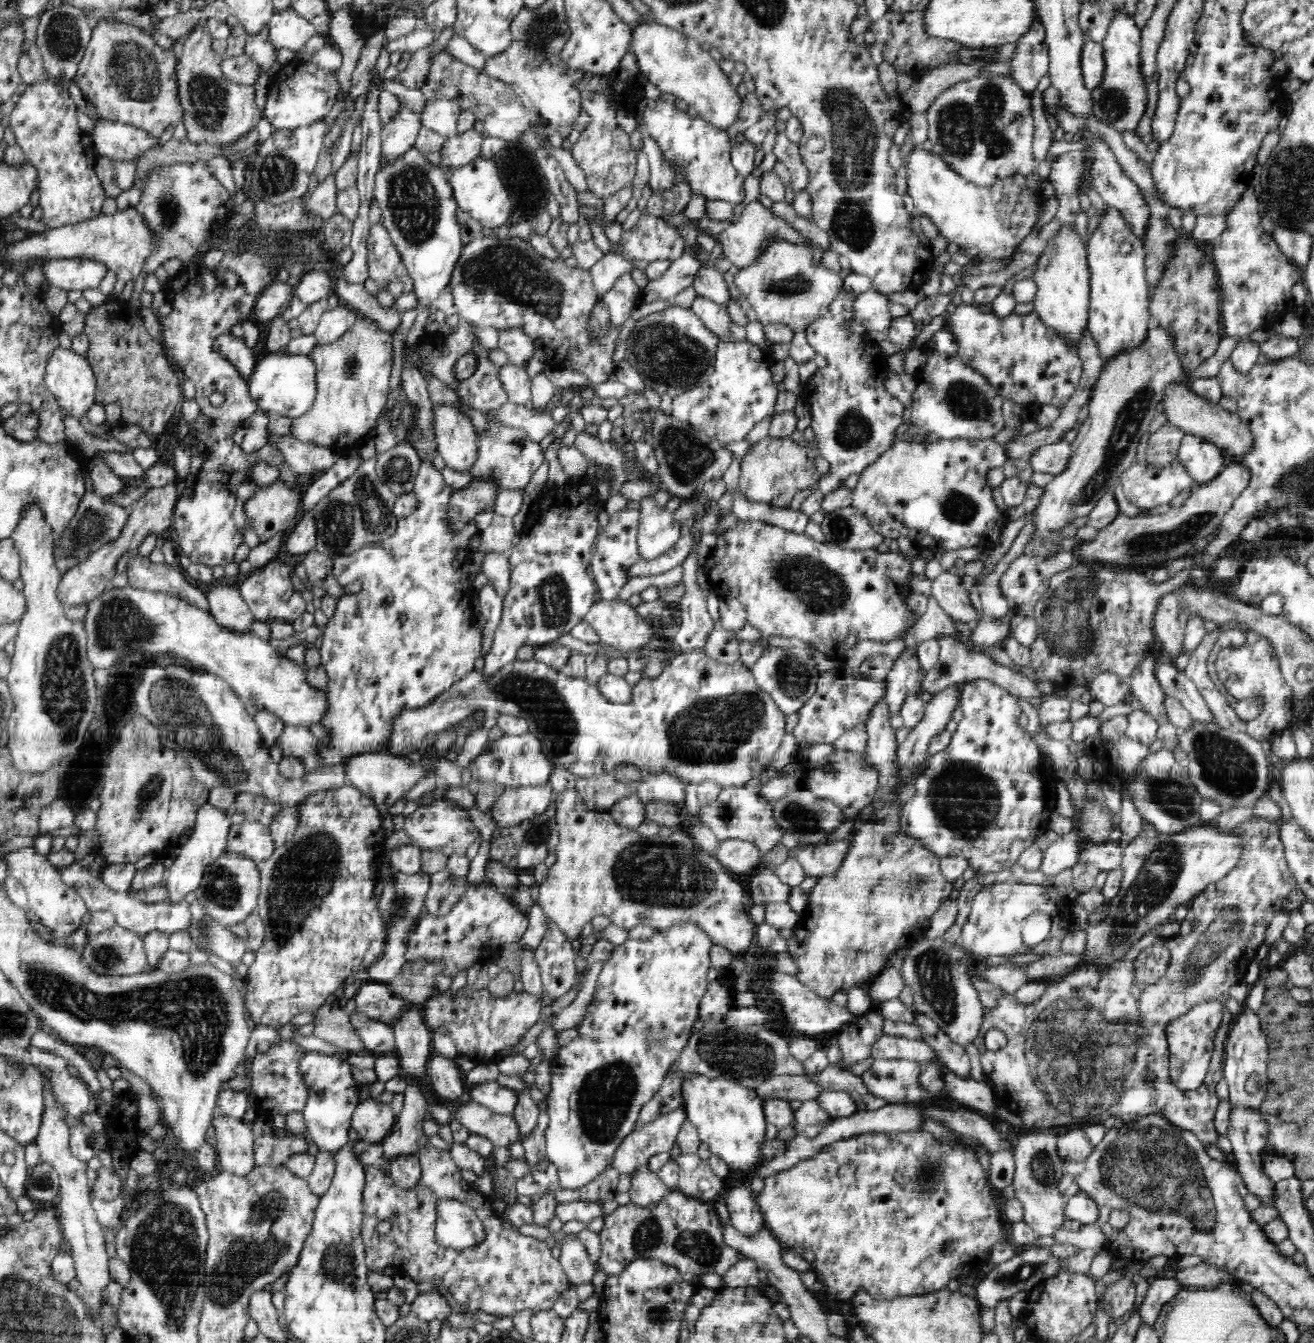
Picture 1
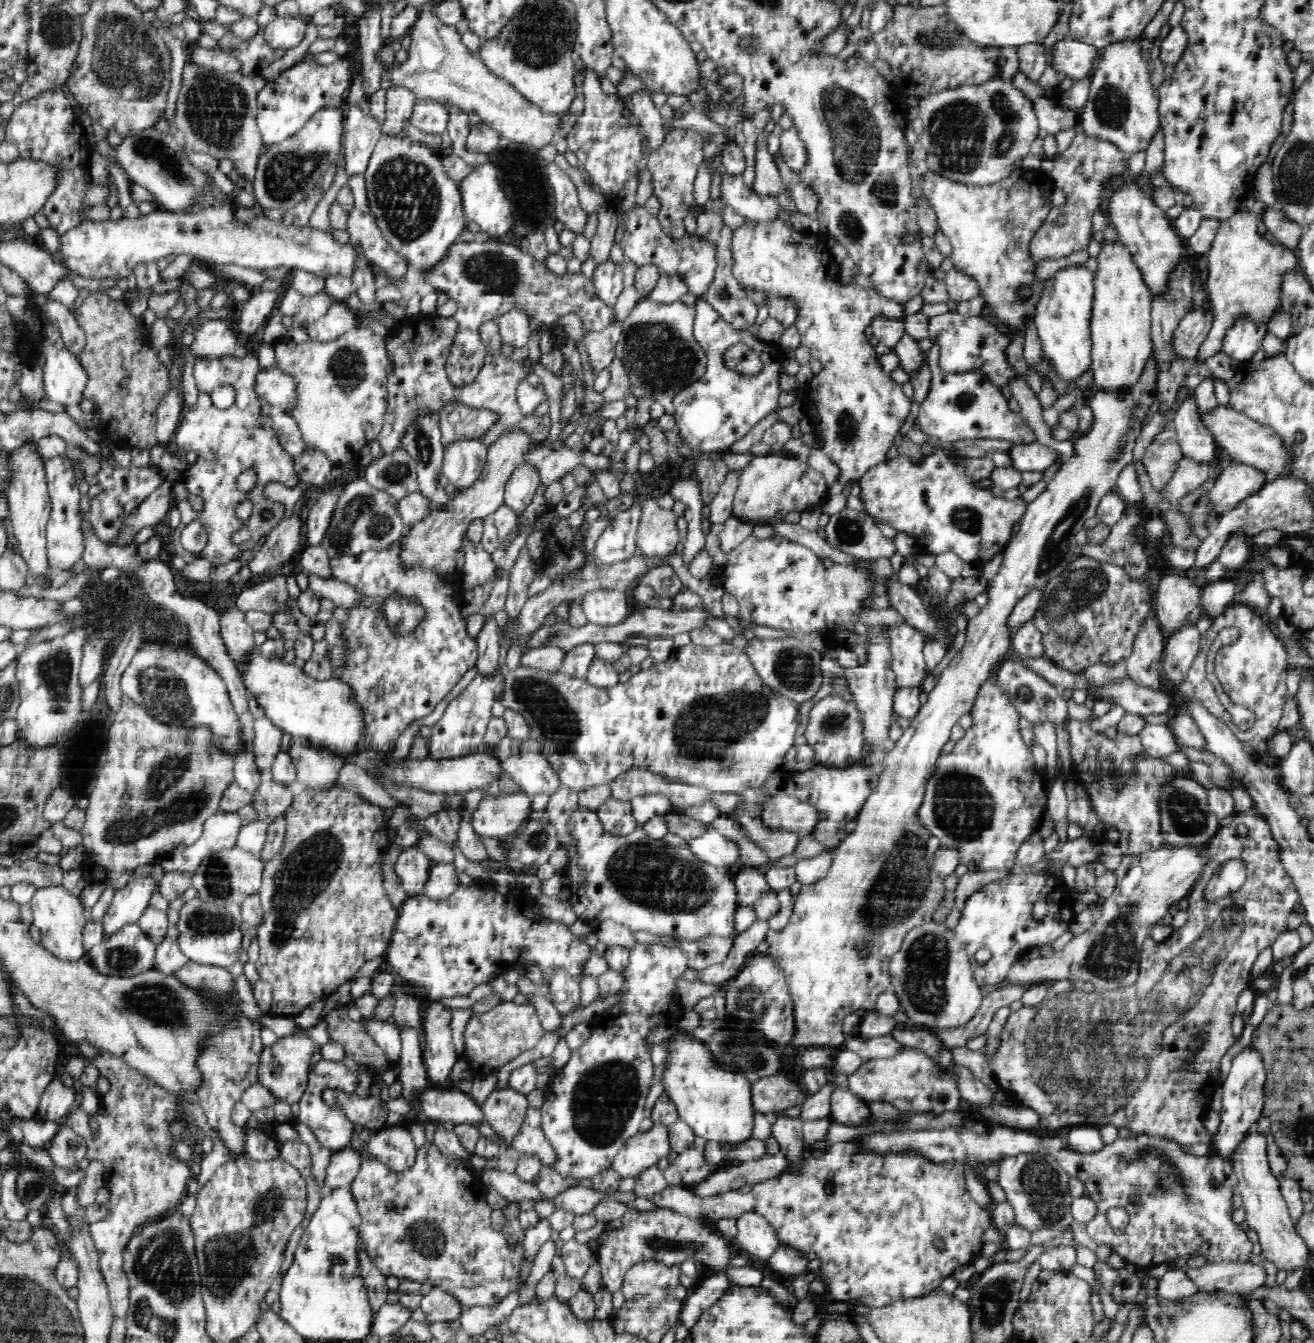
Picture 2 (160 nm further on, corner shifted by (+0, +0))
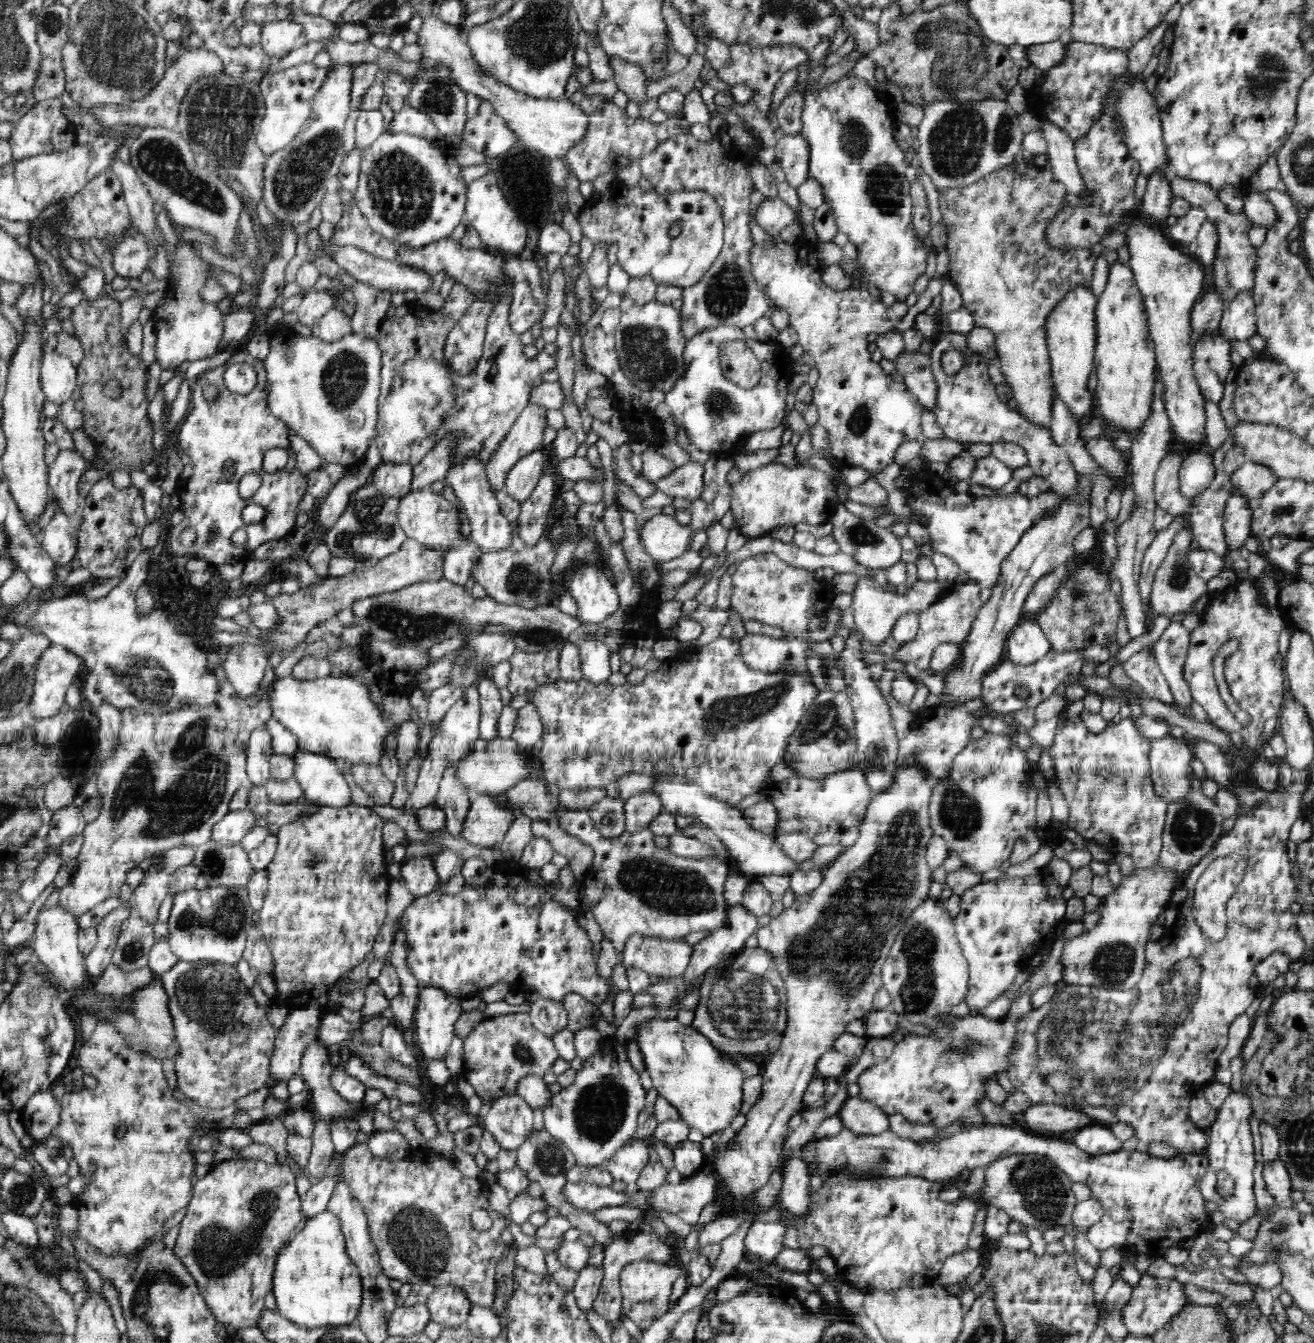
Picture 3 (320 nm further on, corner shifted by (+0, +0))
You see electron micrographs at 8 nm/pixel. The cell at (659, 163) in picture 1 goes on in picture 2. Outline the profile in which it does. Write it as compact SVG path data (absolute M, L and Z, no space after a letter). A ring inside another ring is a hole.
M648 89L634 92L630 96L630 102L632 112L638 116L639 124L648 140L648 148L653 151L661 147L666 132L663 129L662 116L656 109L651 94Z

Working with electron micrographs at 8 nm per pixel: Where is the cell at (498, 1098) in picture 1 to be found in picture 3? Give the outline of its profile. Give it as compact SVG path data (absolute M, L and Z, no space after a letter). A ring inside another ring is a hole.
M508 1094L496 1099L496 1102L491 1104L488 1113L481 1118L481 1125L484 1131L494 1135L502 1149L517 1150L526 1142L526 1138L533 1130L534 1114L532 1112L531 1106L523 1098L517 1094Z

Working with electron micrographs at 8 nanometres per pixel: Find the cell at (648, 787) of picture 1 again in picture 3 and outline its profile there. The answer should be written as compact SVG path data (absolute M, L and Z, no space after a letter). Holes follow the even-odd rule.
M654 792L633 794L625 800L625 830L630 833L642 832L650 827L650 822L664 812L661 800Z

